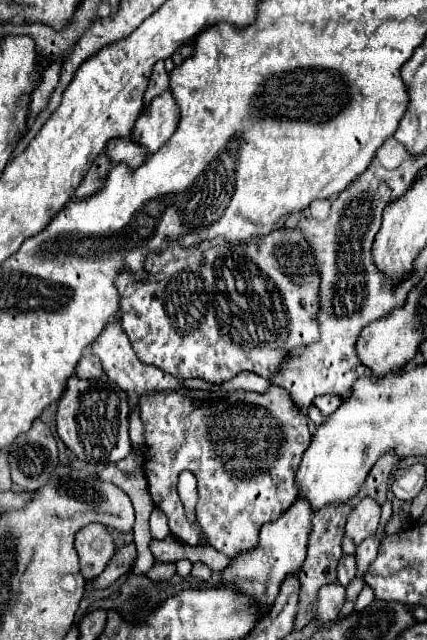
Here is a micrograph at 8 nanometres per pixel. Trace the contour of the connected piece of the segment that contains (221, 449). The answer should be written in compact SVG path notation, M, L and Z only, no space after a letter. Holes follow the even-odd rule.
M271 384L265 394L235 390L223 398L207 400L203 404L195 404L191 396L183 392L153 392L141 398L139 408L141 408L143 430L145 430L143 432L145 434L145 478L147 478L149 494L155 506L165 512L169 530L177 540L189 546L197 546L199 530L201 530L209 546L233 558L233 554L239 554L241 550L255 548L259 538L259 528L265 522L277 520L297 500L295 470L299 468L303 452L309 448L311 432L307 426L305 412L301 412L293 404L285 388ZM183 470L191 470L197 478L199 528L193 528L185 520L183 504L177 496L177 476Z

